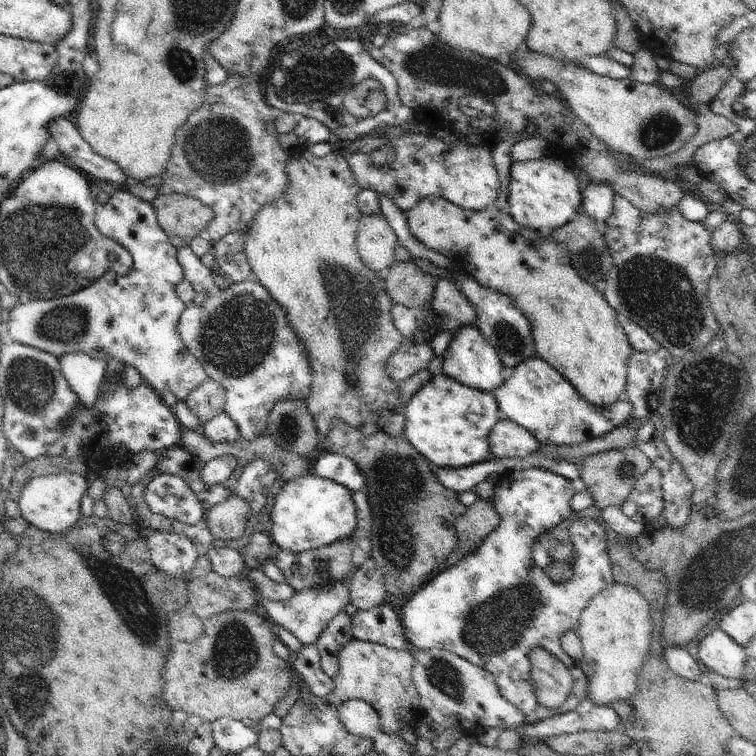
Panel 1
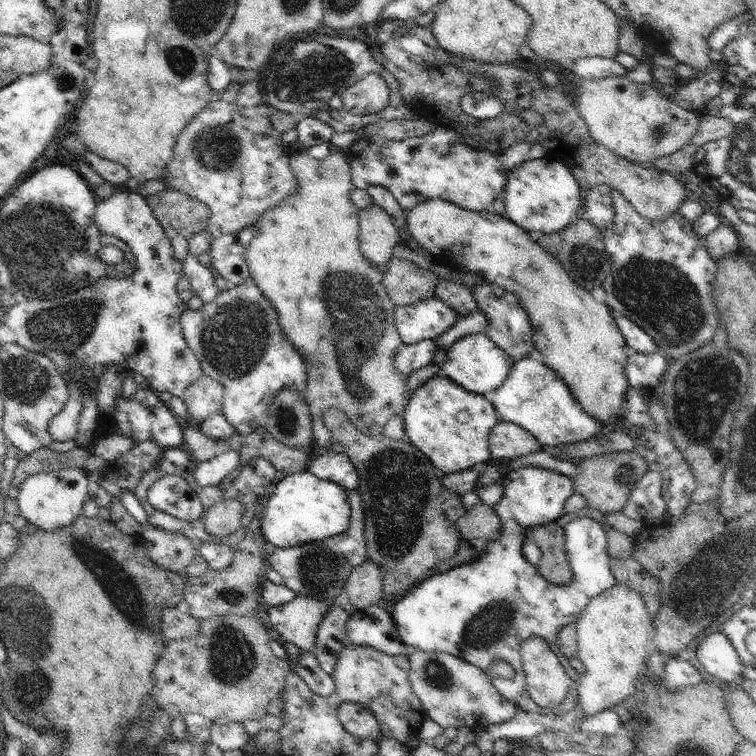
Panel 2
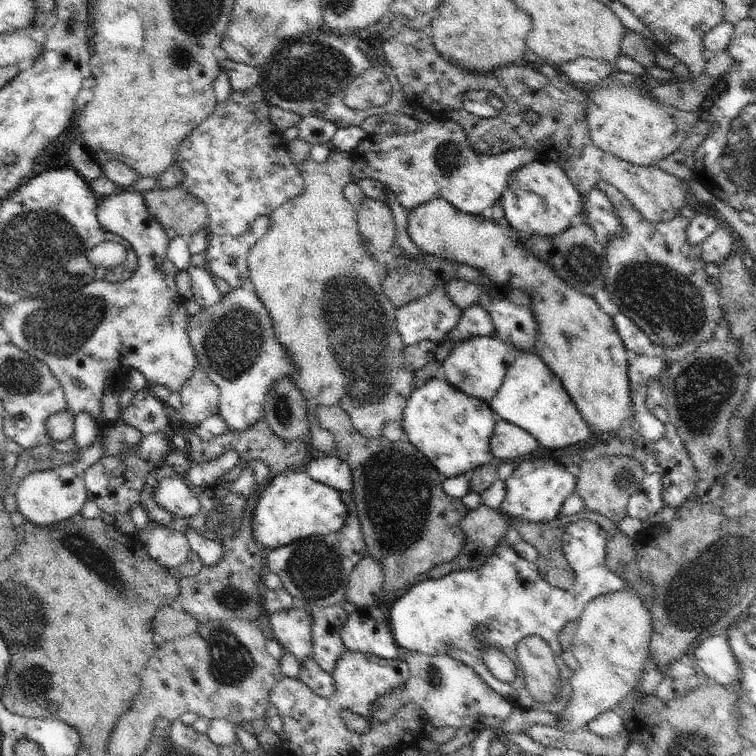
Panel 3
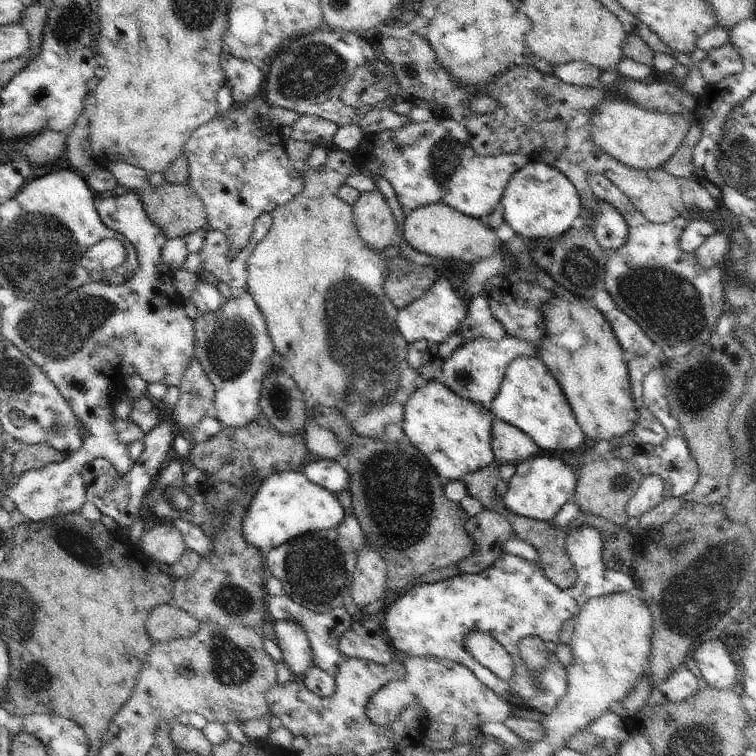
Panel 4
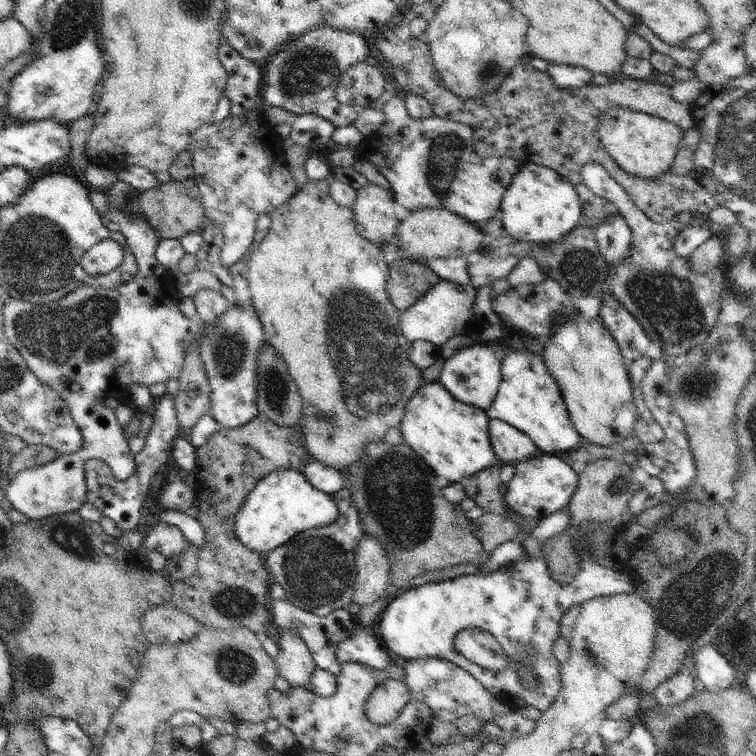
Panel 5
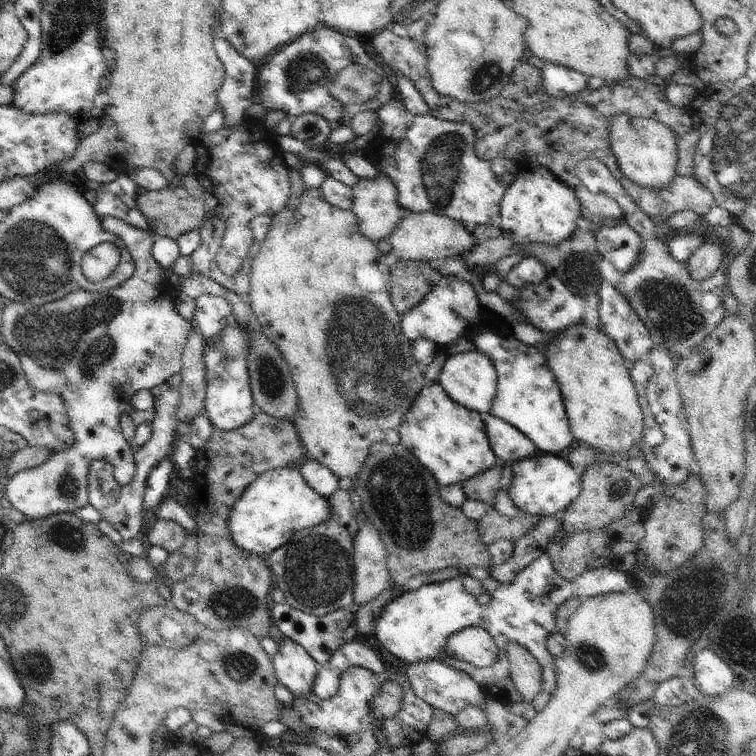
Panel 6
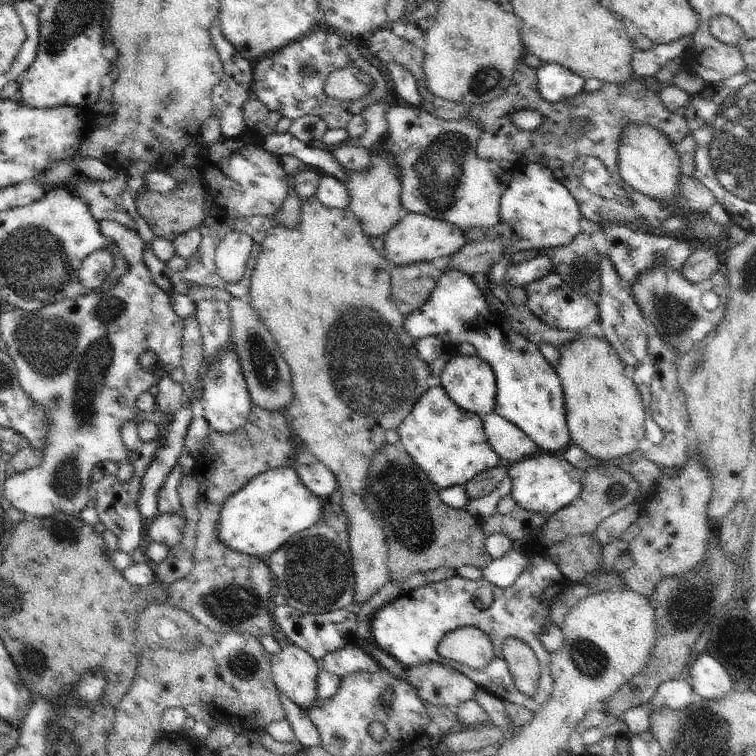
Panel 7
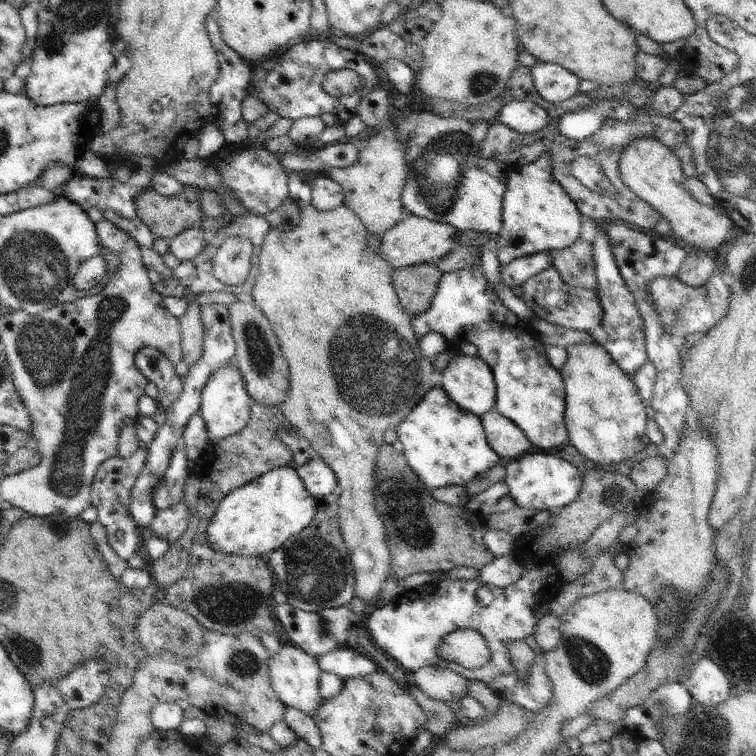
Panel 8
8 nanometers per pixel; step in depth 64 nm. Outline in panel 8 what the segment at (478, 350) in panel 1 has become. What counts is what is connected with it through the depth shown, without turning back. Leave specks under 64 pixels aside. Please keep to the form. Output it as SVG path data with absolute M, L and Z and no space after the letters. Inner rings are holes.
M456 354L441 373L442 388L460 408L479 417L495 408L494 375L480 355Z

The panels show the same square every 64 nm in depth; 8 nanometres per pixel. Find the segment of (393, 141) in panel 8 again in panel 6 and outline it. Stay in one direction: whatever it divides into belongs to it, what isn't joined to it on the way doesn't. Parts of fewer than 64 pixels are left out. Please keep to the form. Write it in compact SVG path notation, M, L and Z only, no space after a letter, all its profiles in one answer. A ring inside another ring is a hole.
M382 172L376 179L362 179L353 188L353 205L351 210L358 219L359 231L367 236L373 243L380 240L388 241L389 236L394 232L396 225L401 221L398 216L398 189L394 183Z

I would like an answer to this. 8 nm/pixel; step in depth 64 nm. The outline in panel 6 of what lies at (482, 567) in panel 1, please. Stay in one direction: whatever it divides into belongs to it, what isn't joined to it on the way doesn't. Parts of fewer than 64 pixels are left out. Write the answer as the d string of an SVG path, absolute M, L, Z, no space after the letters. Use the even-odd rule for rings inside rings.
M539 452L513 463L511 468L514 475L508 496L521 514L540 518L560 514L580 494L581 476L574 471L572 465L558 455ZM544 553L521 570L510 584L499 583L492 575L481 580L469 574L460 574L453 579L422 585L413 591L402 591L380 613L374 635L388 652L408 664L441 660L463 670L490 698L504 706L525 700L513 683L512 677L504 678L504 662L497 662L494 668L477 667L450 656L446 652L446 645L450 636L468 627L482 627L487 630L493 636L497 647L502 650L502 654L506 652L509 642L521 644L537 658L541 666L542 690L530 703L540 712L546 708L557 687L555 657L550 654L547 644L548 639L557 632L558 608L572 598L585 601L591 596L628 591L631 588L629 575L630 573L614 567L594 567L587 568L574 580L569 581L553 569L549 556Z

